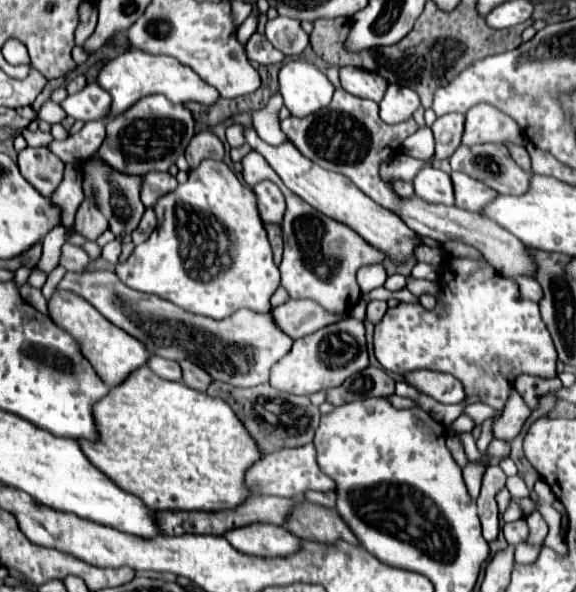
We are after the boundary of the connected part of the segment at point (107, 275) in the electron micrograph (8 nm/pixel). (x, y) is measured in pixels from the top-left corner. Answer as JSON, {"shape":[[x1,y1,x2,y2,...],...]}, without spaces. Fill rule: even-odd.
{"shape":[[88,270,88,272,68,272,60,286,72,290,84,300,88,300,104,318,114,326,122,328,136,340,140,340,150,354,164,356,168,360,190,360,204,368,214,380,250,388,268,382,270,368,286,356,294,340,276,328,272,312,248,312,240,310,224,320,212,320,178,308,176,304,162,300,160,296,148,296,146,292,136,292,120,282,120,278,110,270]]}

